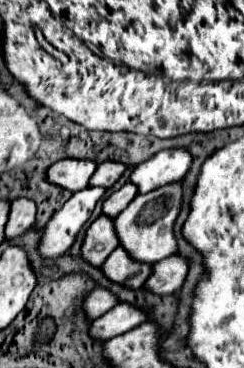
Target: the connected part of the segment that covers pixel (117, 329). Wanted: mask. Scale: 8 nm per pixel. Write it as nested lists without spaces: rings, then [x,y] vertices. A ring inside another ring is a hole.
[[[121,303],[93,321],[93,325],[89,327],[89,337],[93,337],[93,341],[109,341],[111,337],[123,335],[133,327],[139,327],[145,319],[147,317],[143,311],[129,303]]]

